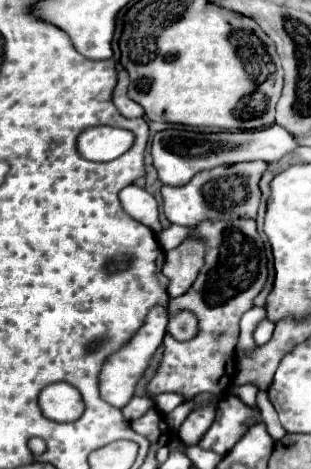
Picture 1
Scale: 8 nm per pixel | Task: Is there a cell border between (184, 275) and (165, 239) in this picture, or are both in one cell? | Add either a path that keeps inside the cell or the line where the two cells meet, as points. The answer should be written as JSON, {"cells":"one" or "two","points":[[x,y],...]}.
{"cells":"two","points":[[166,253],[174,250],[174,248],[178,248],[181,241],[184,241],[185,237],[191,235]]}

